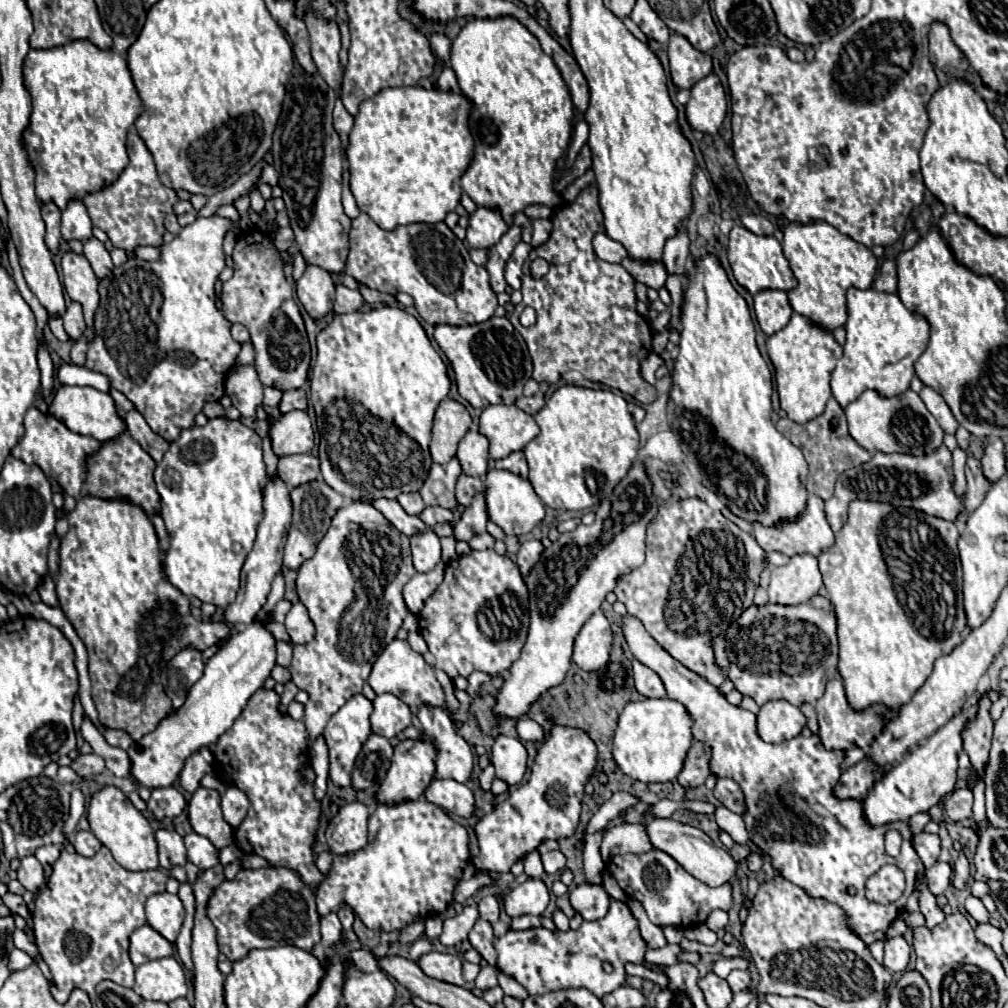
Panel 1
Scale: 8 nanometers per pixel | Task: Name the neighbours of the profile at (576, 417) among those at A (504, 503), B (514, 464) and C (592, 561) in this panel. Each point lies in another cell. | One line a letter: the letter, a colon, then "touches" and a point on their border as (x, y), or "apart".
A: touches (537, 494)
B: touches (526, 462)
C: touches (620, 481)

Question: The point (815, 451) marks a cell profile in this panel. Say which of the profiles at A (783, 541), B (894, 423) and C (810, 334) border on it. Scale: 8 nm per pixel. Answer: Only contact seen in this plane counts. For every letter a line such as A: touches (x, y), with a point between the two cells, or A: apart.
A: touches (817, 495)
B: touches (851, 436)
C: touches (809, 420)

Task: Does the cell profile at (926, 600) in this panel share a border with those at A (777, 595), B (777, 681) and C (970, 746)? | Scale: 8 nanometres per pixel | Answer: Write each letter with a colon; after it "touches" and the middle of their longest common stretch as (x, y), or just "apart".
A: touches (820, 571)
B: touches (835, 632)
C: apart

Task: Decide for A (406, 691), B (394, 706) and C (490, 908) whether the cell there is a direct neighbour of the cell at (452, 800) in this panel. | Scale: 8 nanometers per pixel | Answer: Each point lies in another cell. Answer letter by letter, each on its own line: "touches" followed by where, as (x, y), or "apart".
A: apart
B: apart
C: apart

